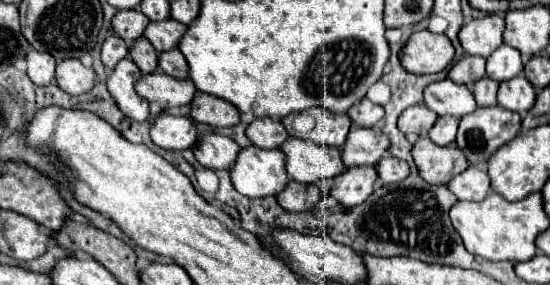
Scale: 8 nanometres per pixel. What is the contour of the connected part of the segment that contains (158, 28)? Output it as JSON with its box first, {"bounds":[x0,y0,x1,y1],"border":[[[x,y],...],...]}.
{"bounds":[144,18,186,52],"border":[[[168,18],[162,22],[150,22],[144,30],[144,36],[150,40],[150,44],[156,48],[156,52],[166,52],[178,46],[180,38],[184,36],[186,26]]]}

